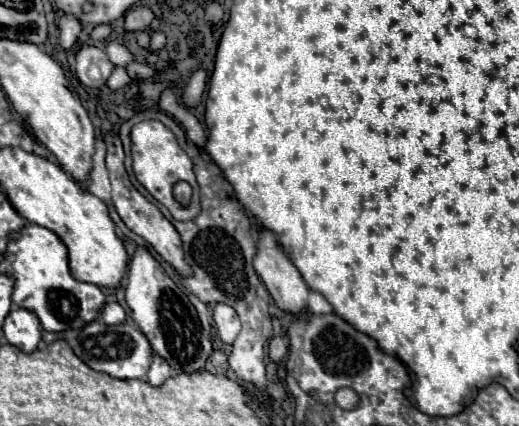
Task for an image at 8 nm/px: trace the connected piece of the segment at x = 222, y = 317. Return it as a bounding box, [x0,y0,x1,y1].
[212,303,240,345]

